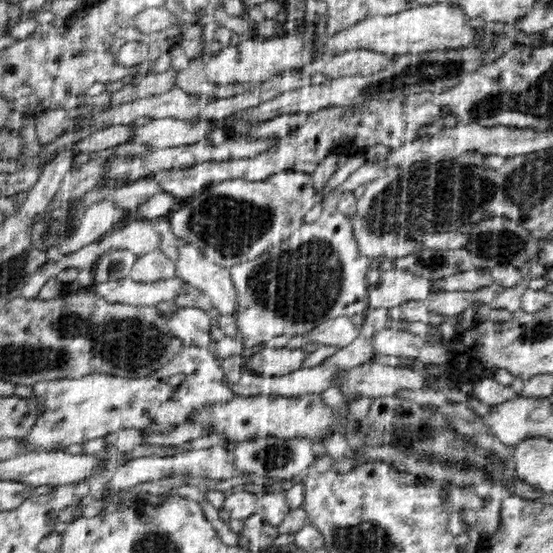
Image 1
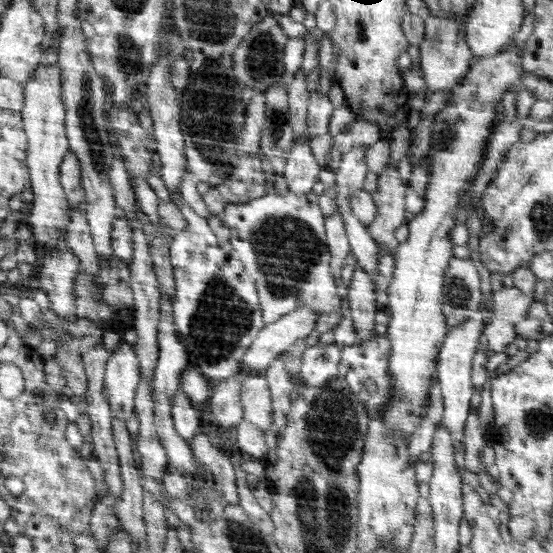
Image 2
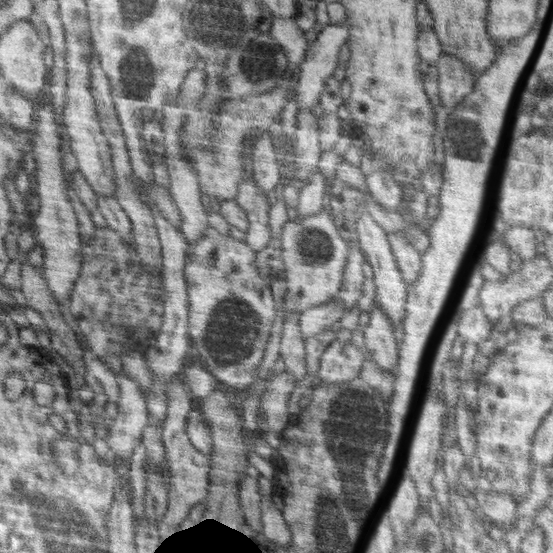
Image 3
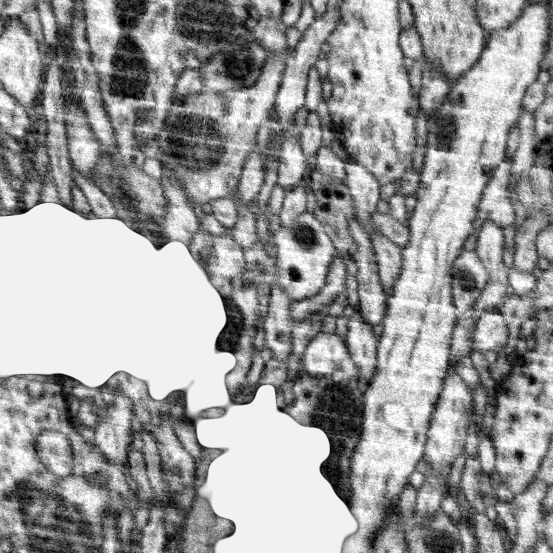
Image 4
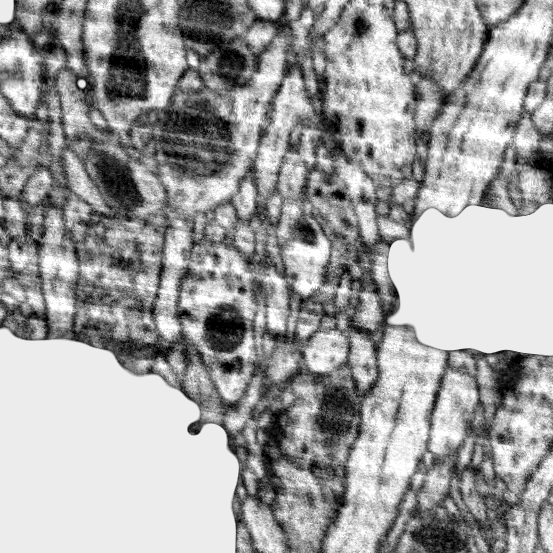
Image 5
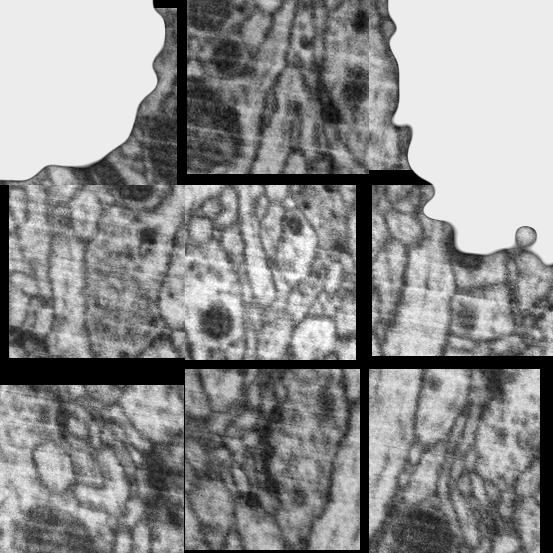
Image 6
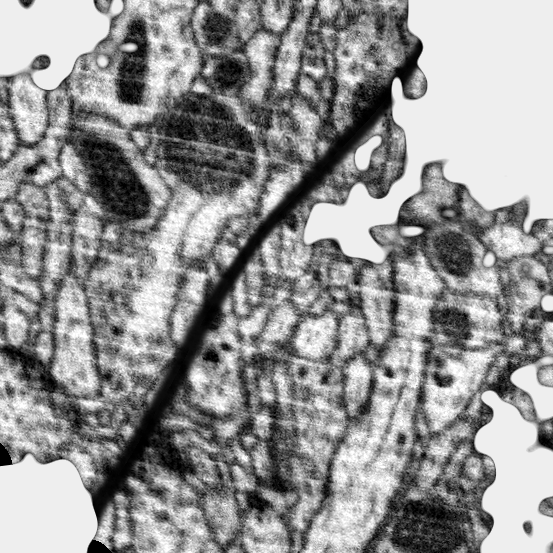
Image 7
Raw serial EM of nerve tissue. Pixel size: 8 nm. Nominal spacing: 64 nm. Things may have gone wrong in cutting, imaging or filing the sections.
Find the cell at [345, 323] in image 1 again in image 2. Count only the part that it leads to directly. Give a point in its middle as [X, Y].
[338, 242]

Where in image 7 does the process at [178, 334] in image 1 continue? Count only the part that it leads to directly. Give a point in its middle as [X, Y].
[317, 335]

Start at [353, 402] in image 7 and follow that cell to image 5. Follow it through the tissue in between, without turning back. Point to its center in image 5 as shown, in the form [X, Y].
[363, 361]

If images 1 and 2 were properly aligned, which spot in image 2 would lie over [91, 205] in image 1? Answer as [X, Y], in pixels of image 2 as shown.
[187, 454]

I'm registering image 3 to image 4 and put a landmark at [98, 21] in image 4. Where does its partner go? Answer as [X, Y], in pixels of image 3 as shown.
[105, 23]

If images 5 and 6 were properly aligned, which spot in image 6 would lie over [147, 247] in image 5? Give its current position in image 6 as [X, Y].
[156, 236]

